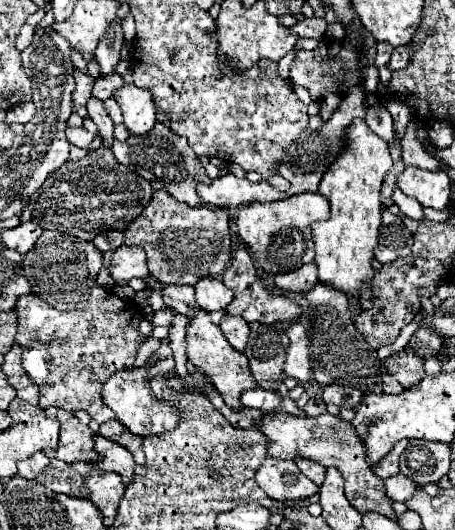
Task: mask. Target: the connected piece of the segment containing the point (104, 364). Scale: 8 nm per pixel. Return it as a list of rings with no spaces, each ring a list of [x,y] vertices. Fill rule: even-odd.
[[[94,283],[84,309],[58,311],[44,299],[38,299],[38,295],[28,293],[22,299],[18,299],[16,313],[18,313],[16,343],[22,347],[22,363],[26,367],[28,377],[40,387],[40,407],[46,409],[54,405],[66,411],[84,409],[98,423],[114,419],[114,411],[102,399],[102,385],[106,383],[106,379],[110,379],[114,371],[134,365],[136,353],[146,339],[138,331],[138,325],[144,319],[142,309],[132,299],[120,299],[114,291]]]

